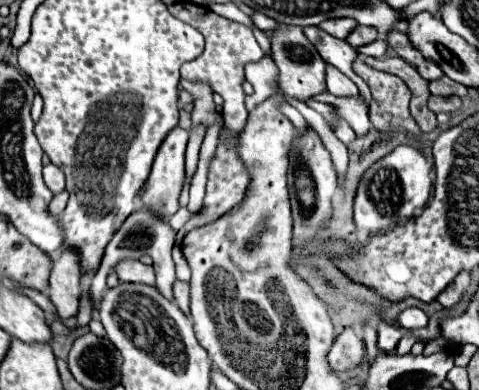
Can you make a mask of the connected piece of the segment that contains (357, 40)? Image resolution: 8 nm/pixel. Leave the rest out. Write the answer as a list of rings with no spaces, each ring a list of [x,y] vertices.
[[[356,25],[354,31],[346,39],[348,39],[348,43],[352,43],[352,47],[360,47],[360,45],[372,43],[376,37],[378,37],[378,33],[376,33],[374,27],[360,27],[360,25]]]

